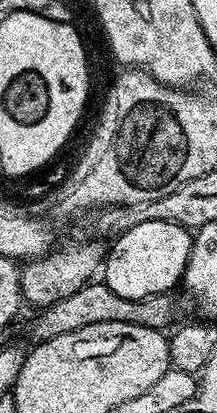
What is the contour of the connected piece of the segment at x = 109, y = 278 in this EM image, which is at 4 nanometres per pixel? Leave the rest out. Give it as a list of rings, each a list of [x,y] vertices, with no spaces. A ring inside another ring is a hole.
[[[148,222],[138,225],[115,240],[107,252],[102,267],[103,282],[118,297],[136,305],[143,299],[151,300],[158,295],[175,292],[181,286],[188,258],[192,256],[193,238],[176,223]],[[178,247],[185,247],[184,251]]]

